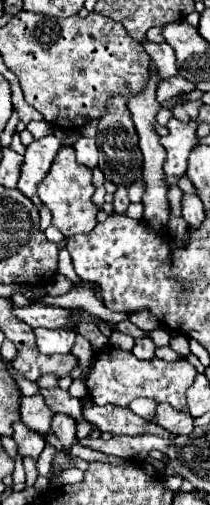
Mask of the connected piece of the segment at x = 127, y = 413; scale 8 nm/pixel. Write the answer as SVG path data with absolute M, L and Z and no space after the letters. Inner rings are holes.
M83 404L83 418L91 424L95 424L101 432L111 432L111 434L127 434L127 436L137 436L137 434L157 434L163 438L171 438L167 436L167 432L163 432L163 428L143 428L145 420L139 420L139 416L135 416L129 408L121 408L115 404L107 404L107 406L97 406L97 404Z

